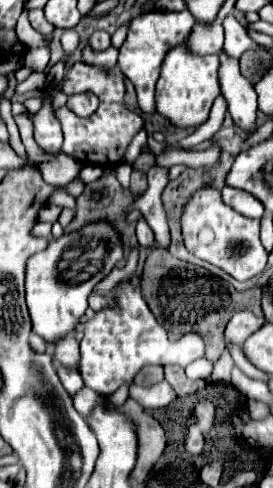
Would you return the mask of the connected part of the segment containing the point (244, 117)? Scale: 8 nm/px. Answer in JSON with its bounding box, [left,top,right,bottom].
[218,50,256,130]

